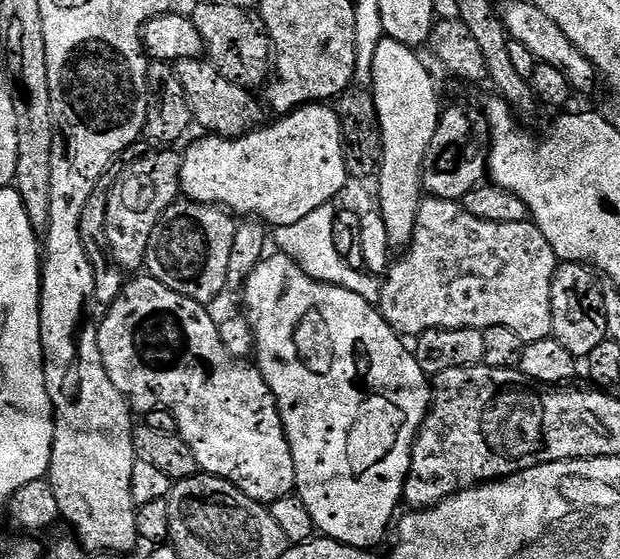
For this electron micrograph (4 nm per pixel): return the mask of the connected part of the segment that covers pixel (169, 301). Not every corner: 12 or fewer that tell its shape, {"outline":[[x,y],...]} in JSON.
{"outline":[[154,277],[97,325],[134,410],[173,412],[202,474],[296,490],[277,400]]}

